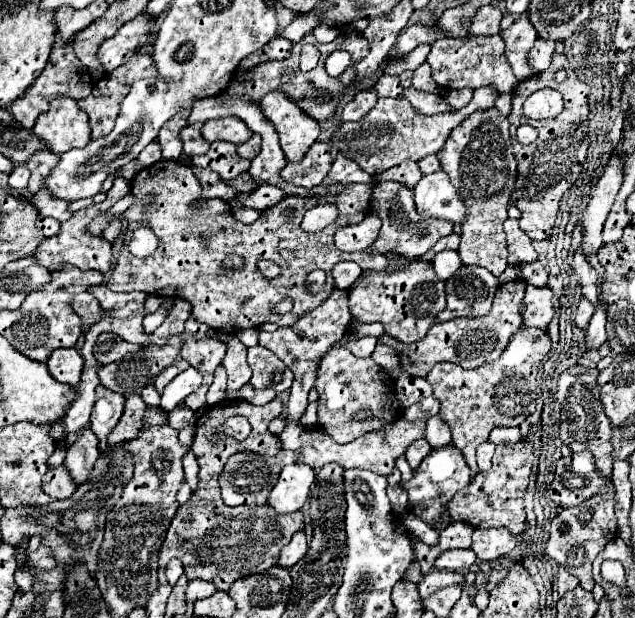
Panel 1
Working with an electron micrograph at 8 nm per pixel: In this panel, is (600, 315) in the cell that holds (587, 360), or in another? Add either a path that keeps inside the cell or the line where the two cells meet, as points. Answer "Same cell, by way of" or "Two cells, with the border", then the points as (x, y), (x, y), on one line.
Two cells, with the border (587, 348), (599, 348), (601, 347), (601, 345), (603, 345), (603, 343), (607, 342)

